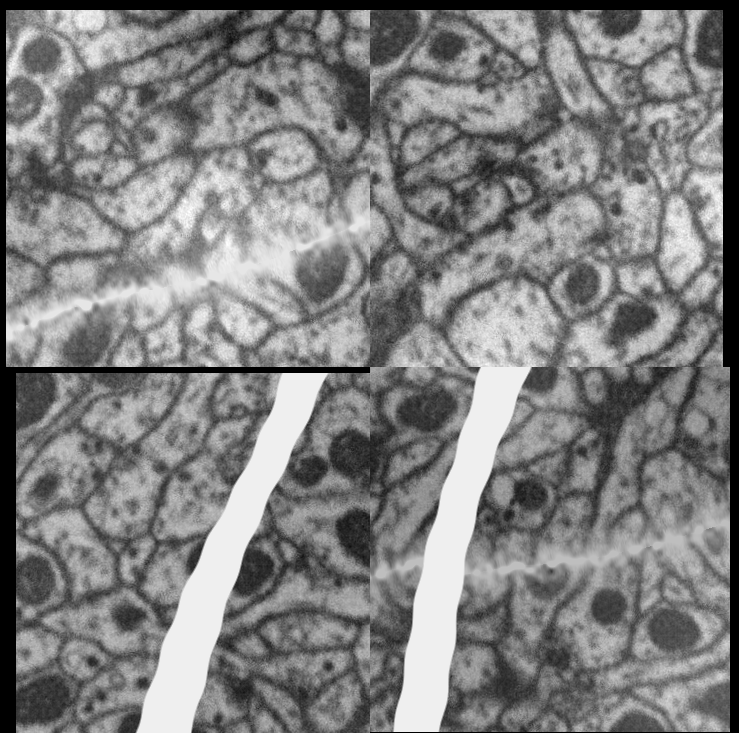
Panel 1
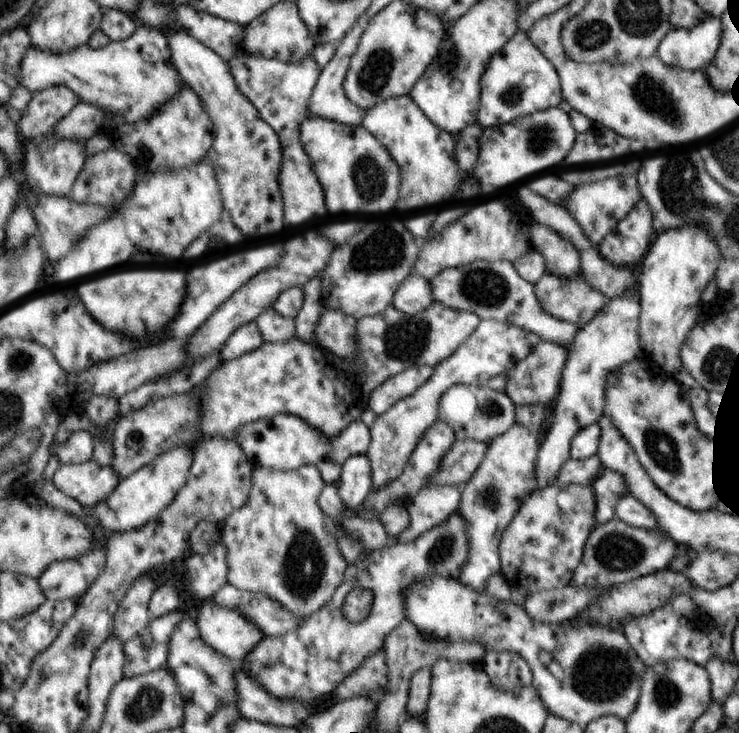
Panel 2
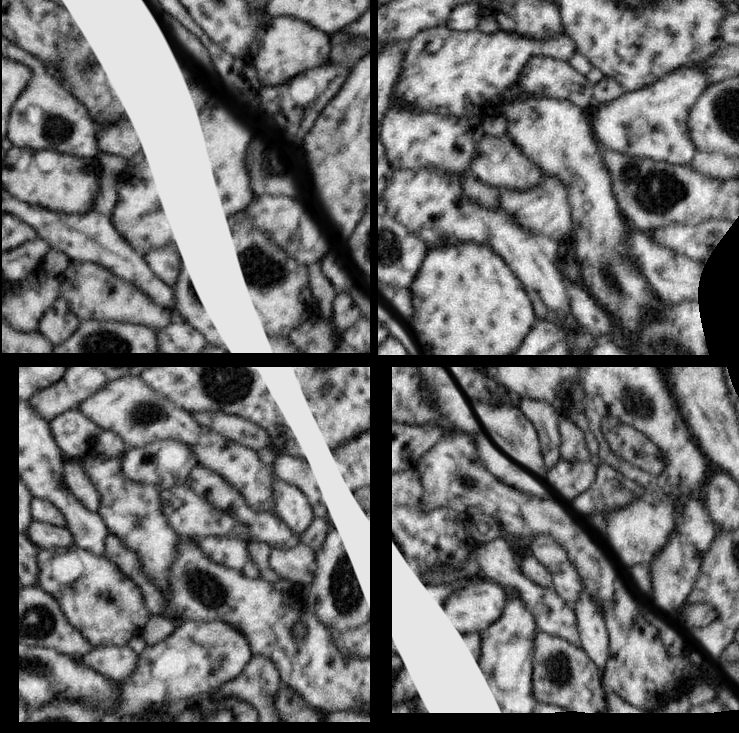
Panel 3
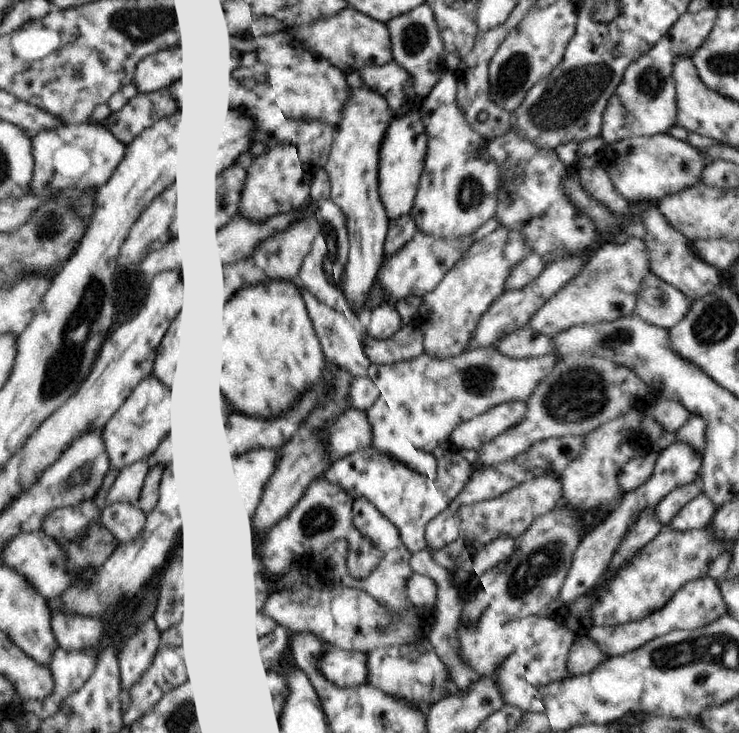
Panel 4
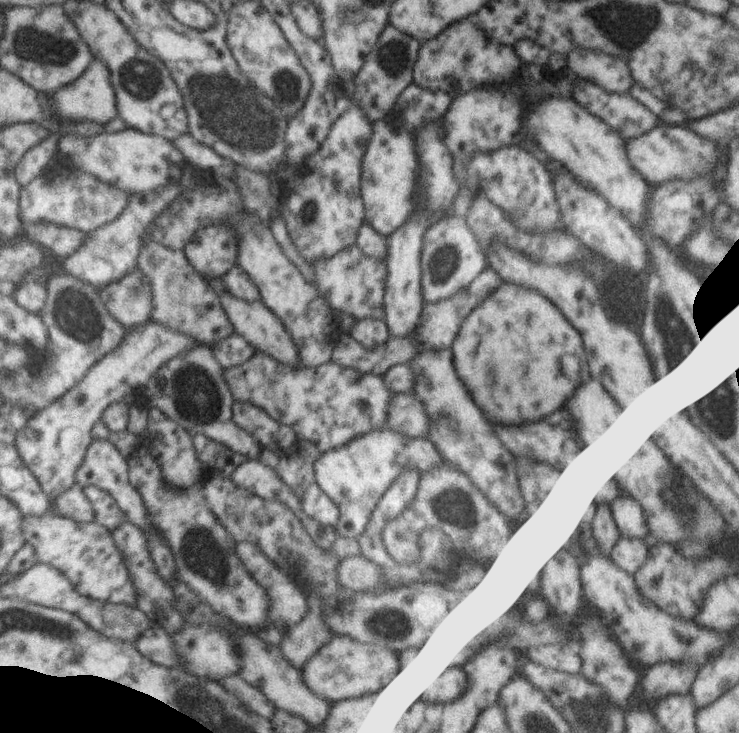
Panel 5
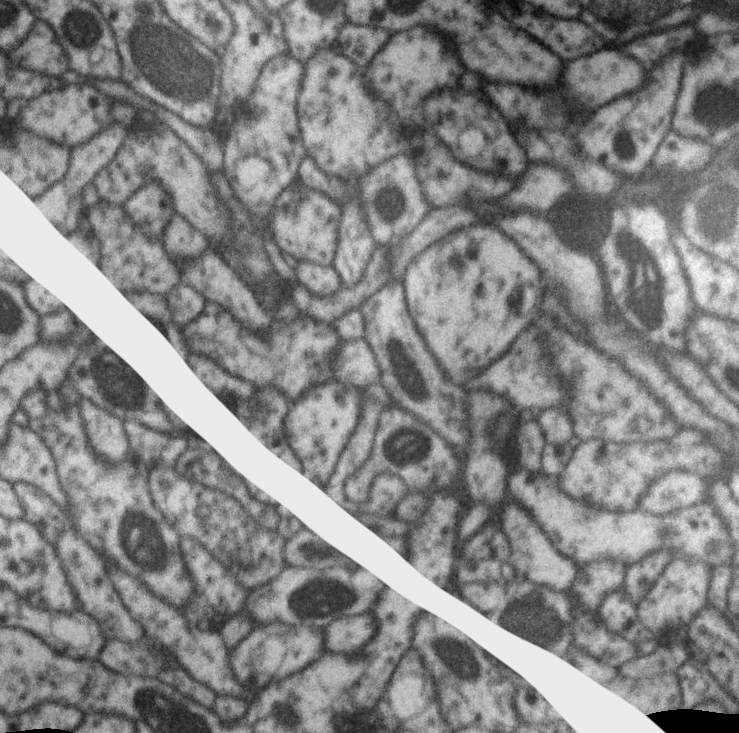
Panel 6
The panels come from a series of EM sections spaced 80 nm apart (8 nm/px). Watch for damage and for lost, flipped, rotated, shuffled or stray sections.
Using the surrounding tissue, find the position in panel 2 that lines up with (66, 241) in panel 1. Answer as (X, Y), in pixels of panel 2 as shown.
(54, 552)

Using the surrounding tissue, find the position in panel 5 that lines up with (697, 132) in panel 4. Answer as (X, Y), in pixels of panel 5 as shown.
(92, 124)

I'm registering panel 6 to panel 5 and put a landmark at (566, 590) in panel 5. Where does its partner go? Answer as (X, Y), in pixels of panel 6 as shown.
(497, 499)

